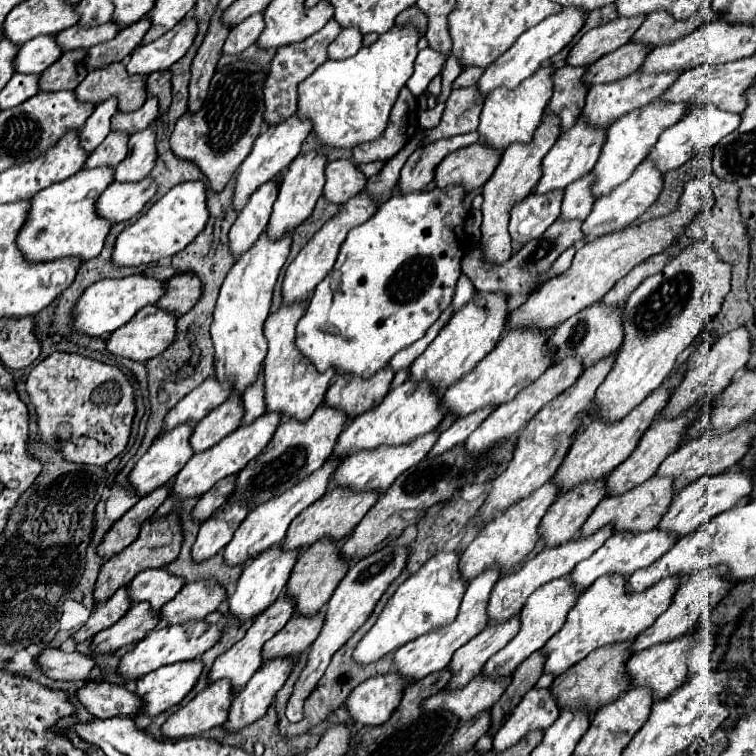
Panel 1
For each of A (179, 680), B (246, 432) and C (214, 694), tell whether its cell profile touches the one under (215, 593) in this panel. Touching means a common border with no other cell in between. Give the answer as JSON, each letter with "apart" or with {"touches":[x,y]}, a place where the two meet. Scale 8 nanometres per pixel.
{"A":"apart","B":"apart","C":"apart"}

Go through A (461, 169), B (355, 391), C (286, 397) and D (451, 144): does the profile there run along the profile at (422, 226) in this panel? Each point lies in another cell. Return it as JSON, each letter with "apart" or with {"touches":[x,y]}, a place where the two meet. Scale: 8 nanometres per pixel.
{"A":{"touches":[453,186]},"B":{"touches":[362,378]},"C":{"touches":[302,353]},"D":{"touches":[410,193]}}

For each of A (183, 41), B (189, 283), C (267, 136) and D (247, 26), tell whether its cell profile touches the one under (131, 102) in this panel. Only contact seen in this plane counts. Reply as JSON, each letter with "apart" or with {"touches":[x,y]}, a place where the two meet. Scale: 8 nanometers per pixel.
{"A":{"touches":[130,73]},"B":"apart","C":"apart","D":"apart"}

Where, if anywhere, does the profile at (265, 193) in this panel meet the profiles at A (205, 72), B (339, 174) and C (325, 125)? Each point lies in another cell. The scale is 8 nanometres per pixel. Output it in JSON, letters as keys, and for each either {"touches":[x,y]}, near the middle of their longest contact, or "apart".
{"A":"apart","B":"apart","C":"apart"}

